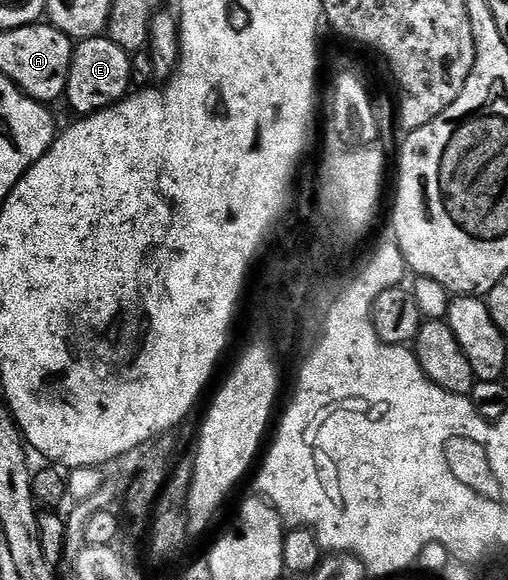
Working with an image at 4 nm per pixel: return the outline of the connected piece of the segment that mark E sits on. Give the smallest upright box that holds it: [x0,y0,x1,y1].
[64,35,133,115]

